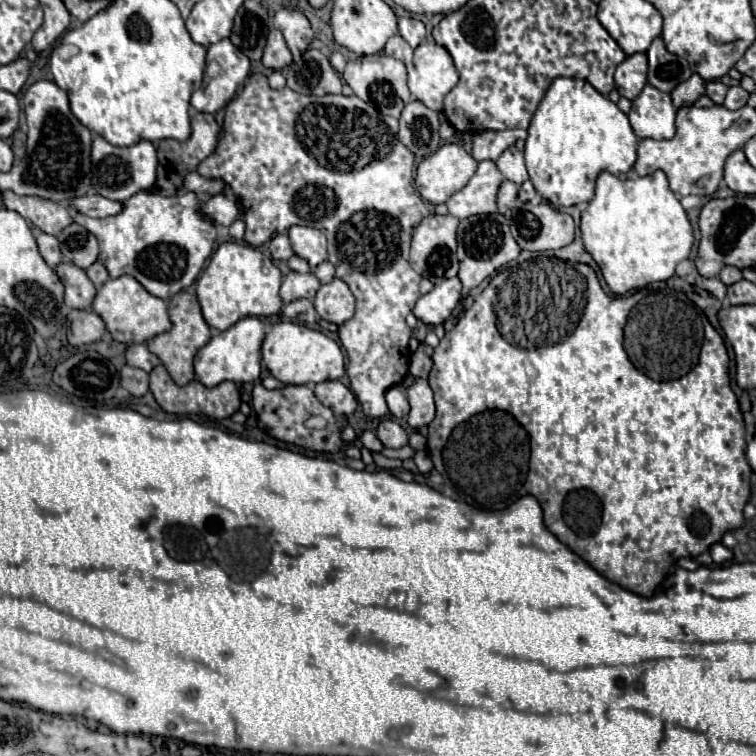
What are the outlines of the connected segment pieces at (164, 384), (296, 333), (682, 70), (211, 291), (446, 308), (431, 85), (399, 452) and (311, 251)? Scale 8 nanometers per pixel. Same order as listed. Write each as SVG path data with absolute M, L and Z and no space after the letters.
M157 365L151 371L151 393L153 393L155 401L163 407L163 411L173 413L173 415L207 415L211 419L227 419L235 411L239 411L239 405L241 405L239 391L237 391L235 383L225 381L217 387L205 387L199 381L191 381L189 385L179 387L173 383L173 379L169 377L169 373L163 365Z
M279 321L271 327L263 341L263 363L275 379L283 385L301 385L301 383L321 383L331 379L341 379L345 375L345 359L339 345L321 331L309 329L293 321Z
M657 37L649 51L647 51L647 59L649 59L649 73L647 73L647 83L657 87L659 91L669 93L671 89L675 89L679 83L687 81L693 71L687 63L687 59L671 55L665 49L665 43L661 37Z
M223 243L211 257L207 269L197 279L197 297L201 303L201 311L205 321L225 331L235 325L243 317L269 317L277 315L281 309L281 271L277 267L269 267L265 263L265 255L245 243Z
M457 277L445 279L425 293L413 309L413 315L427 325L443 325L449 319L461 299L461 281Z
M421 43L415 49L413 65L419 73L419 79L413 87L409 87L411 95L433 111L441 111L445 95L459 81L449 51L437 43Z
M405 445L401 449L383 449L385 457L395 457L395 459L411 459L415 455L415 449L411 445Z
M291 227L289 239L295 255L309 261L311 267L317 267L327 259L327 239L319 229L313 227Z

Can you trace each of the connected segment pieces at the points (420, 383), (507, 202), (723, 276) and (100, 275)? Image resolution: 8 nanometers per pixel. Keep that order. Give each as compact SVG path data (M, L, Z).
M413 379L413 383L407 387L407 399L411 405L411 413L407 423L411 427L423 427L429 425L435 417L435 403L433 403L433 391L429 387L427 379Z
M507 179L501 183L499 195L497 195L497 205L499 205L501 213L505 213L517 201L517 191L519 191L519 185L515 185L515 183L507 181Z
M723 267L721 273L719 273L719 279L721 279L725 285L733 285L735 281L743 279L743 277L741 277L741 269L737 269L737 267Z
M101 261L93 263L93 265L87 269L87 275L89 275L89 279L93 281L93 285L95 285L97 289L99 289L107 279L109 279L109 273L107 273L107 269L103 267Z

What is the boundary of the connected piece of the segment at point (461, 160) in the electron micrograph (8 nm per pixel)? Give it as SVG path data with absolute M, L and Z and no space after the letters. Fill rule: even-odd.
M445 143L419 163L415 185L425 201L439 205L467 185L475 167L477 161L459 143Z

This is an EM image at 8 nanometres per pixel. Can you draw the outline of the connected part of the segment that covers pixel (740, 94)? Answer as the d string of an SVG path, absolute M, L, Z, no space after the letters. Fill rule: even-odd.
M735 85L735 87L729 87L729 93L727 93L723 105L727 109L741 109L747 103L747 99L749 99L749 93L743 87Z

